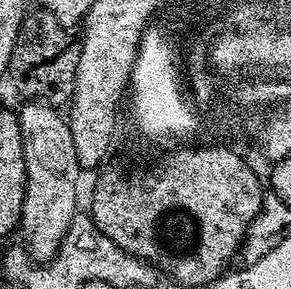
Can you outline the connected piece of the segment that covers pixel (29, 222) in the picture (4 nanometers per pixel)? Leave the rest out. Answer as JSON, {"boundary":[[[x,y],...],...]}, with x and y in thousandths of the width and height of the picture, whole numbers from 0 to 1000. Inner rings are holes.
{"boundary":[[[151,349],[100,356],[65,384],[72,419],[72,484],[86,533],[86,678],[72,727],[69,796],[86,796],[82,851],[93,858],[103,896],[134,910],[165,910],[196,886],[203,848],[244,779],[254,744],[268,740],[265,716],[265,616],[285,606],[285,585],[258,543],[258,488],[244,488],[244,446],[227,401],[210,398],[192,367]]]}

